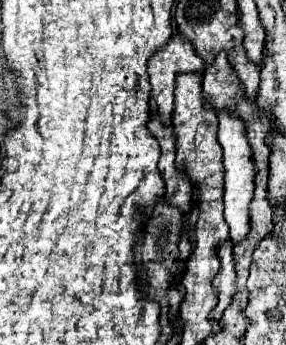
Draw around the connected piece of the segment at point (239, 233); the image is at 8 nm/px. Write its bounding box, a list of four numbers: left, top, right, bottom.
[218,113,254,241]

